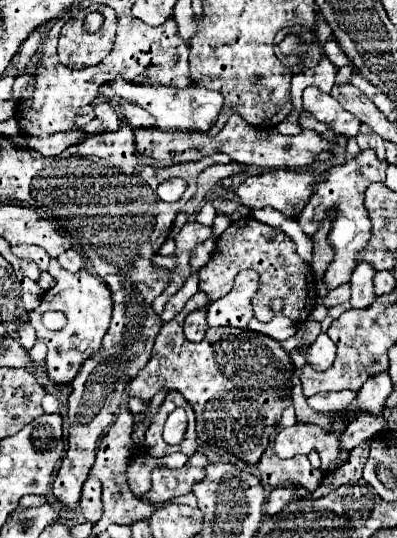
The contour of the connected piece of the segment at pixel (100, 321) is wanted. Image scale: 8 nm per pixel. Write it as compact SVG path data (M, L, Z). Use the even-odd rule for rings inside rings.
M52 263L48 273L56 279L56 285L42 295L42 303L38 305L38 309L30 311L30 321L36 327L38 339L42 339L48 347L46 373L48 373L50 381L52 383L56 383L56 381L70 383L72 377L76 375L76 369L82 365L84 357L92 357L96 347L100 347L104 333L108 331L110 315L112 315L112 297L110 297L110 289L104 285L104 281L100 277L88 273L86 269L70 273L62 267L58 267L56 263ZM48 309L58 309L66 315L66 319L68 319L66 329L62 329L62 331L42 329L40 319L42 319L42 313Z

